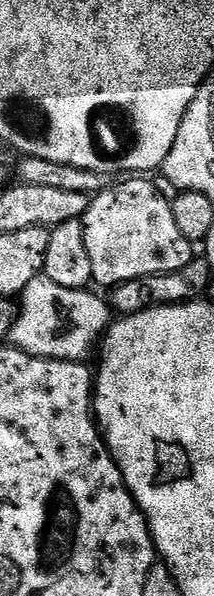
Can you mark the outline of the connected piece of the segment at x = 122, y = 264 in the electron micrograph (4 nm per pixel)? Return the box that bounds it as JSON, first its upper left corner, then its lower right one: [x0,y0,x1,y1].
[80,176,196,288]

